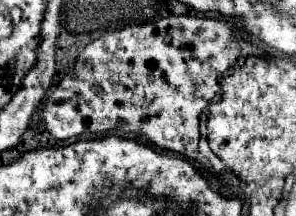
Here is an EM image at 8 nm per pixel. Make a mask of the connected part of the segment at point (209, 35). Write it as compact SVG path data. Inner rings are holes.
M168 16L156 22L114 30L84 48L72 74L64 76L62 82L54 88L54 92L50 92L46 104L42 106L42 120L56 140L86 134L88 130L117 131L121 134L131 132L136 135L144 134L160 148L168 148L188 156L188 160L196 160L200 138L200 112L218 92L218 78L240 58L240 46L232 46L240 44L240 40L236 38L240 36L230 26L230 22L192 16Z

